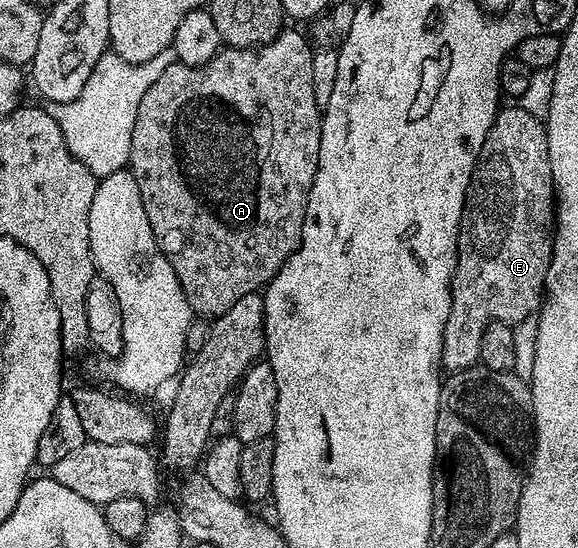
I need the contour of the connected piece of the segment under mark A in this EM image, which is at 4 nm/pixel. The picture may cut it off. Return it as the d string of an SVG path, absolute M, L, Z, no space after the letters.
M290 27L283 28L278 37L267 45L255 49L223 48L208 63L203 65L184 65L176 63L148 87L144 99L140 99L140 111L136 111L136 127L132 127L132 147L128 166L140 187L140 199L144 199L144 211L148 211L148 223L152 223L152 235L162 254L172 263L182 294L188 299L191 314L202 319L219 317L236 299L257 293L280 271L280 267L298 249L302 242L302 228L306 218L308 199L312 183L316 179L320 159L320 139L322 138L323 110L312 95L312 48L305 32L297 33Z

